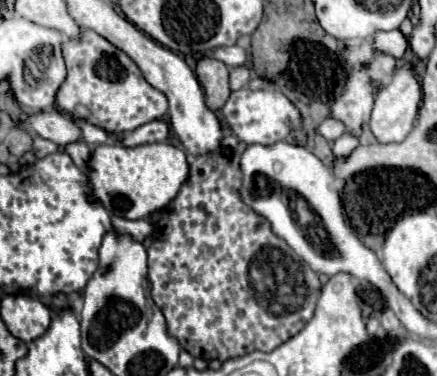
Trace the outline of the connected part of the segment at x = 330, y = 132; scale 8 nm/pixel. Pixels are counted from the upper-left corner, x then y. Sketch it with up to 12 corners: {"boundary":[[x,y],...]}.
{"boundary":[[334,117],[318,127],[318,133],[328,141],[344,135],[344,123]]}

